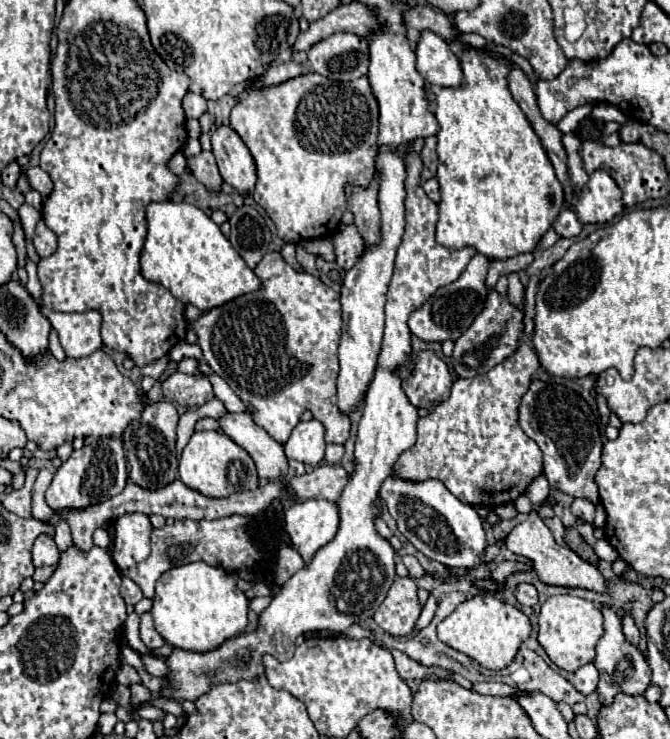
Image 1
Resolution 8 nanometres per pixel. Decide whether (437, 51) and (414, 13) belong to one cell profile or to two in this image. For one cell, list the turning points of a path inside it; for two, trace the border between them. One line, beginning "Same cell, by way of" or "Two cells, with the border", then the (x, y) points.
Two cells, with the border (415, 46), (419, 41), (421, 32), (425, 30), (435, 32), (435, 34), (448, 41)

